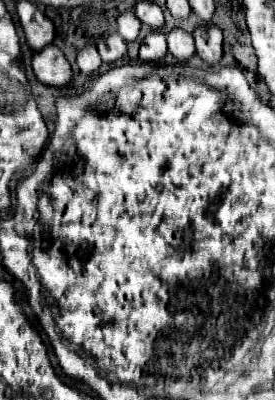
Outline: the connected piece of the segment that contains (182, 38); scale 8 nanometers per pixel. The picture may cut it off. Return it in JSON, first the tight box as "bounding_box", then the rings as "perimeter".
{"bounding_box":[167,27,195,61],"perimeter":[[[175,27],[167,33],[167,49],[169,53],[179,59],[179,61],[185,61],[189,59],[191,55],[195,55],[195,47],[193,47],[193,35]]]}

